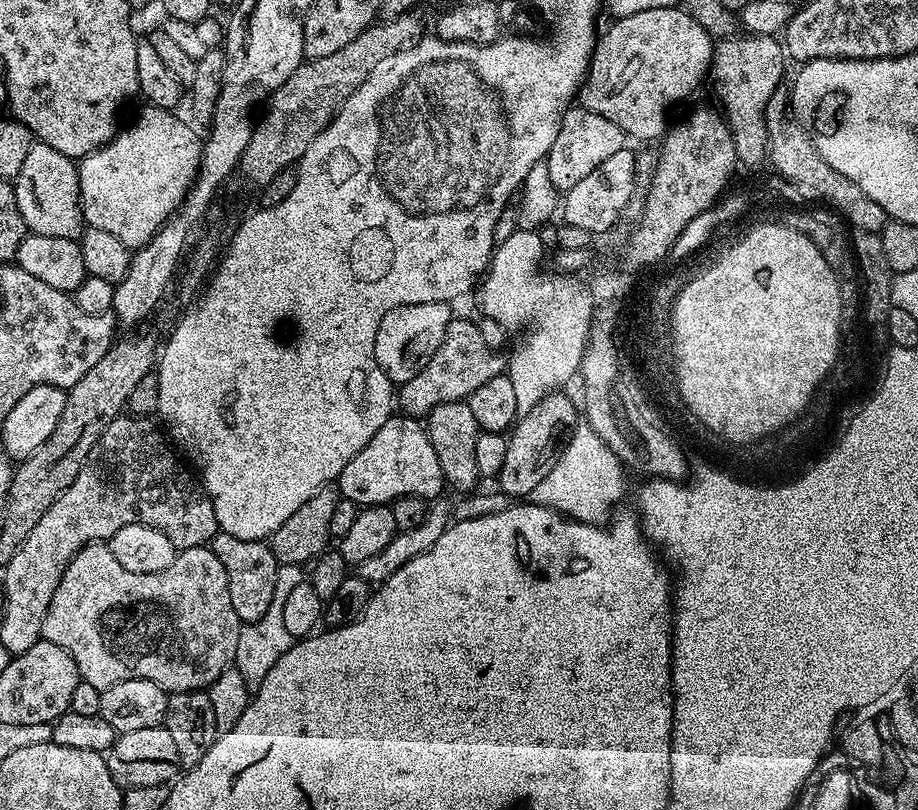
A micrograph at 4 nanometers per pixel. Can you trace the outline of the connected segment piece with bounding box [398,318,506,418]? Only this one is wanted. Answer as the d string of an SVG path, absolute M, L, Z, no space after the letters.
M453 318L446 326L442 346L434 350L434 358L430 358L430 362L426 362L426 366L418 370L414 378L399 385L399 411L406 416L424 418L434 410L434 406L442 406L455 400L467 401L468 397L474 394L474 390L478 390L478 386L483 386L484 383L490 382L490 378L505 371L506 360L500 355L497 349L482 342L479 323L471 324L468 320Z

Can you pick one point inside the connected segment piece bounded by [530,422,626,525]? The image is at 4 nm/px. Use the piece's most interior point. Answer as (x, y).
(585, 480)

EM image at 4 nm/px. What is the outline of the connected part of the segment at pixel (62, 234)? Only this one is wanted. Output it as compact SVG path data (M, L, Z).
M36 142L29 148L14 178L18 210L29 233L79 241L84 235L84 212L80 209L80 169L77 161L58 154L54 146Z

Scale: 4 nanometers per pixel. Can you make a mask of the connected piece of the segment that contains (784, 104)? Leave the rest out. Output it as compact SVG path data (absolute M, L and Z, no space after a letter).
M777 90L770 98L764 111L764 121L768 131L767 159L770 164L772 160L778 174L776 176L781 181L790 184L796 192L800 191L808 200L829 204L834 211L841 212L841 214L836 214L848 218L847 223L849 225L852 223L853 229L878 233L884 229L884 225L888 223L890 217L882 210L882 206L878 206L878 202L874 202L874 198L870 198L870 194L865 194L862 186L850 182L850 178L846 178L846 174L838 174L838 170L834 170L834 166L830 166L830 162L826 162L826 158L822 158L822 154L818 154L811 136L808 135L808 129L795 119L790 111L789 97L785 93L783 96L783 91Z

